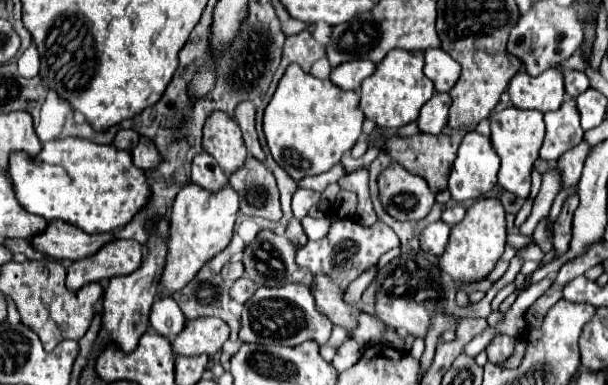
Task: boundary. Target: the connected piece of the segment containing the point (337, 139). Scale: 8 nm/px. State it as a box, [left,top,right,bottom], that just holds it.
[263,63,365,181]

